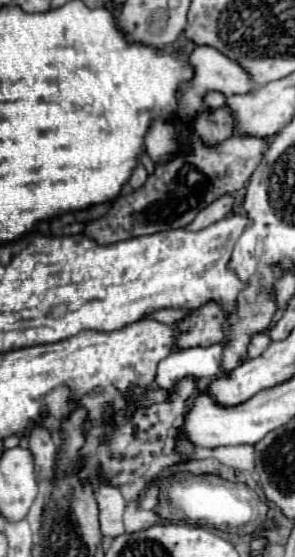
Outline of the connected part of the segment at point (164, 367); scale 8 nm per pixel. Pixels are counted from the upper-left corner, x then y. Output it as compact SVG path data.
M221 344L209 348L187 348L179 352L171 352L157 366L157 386L173 388L183 378L205 378L211 380L217 376L221 360Z

